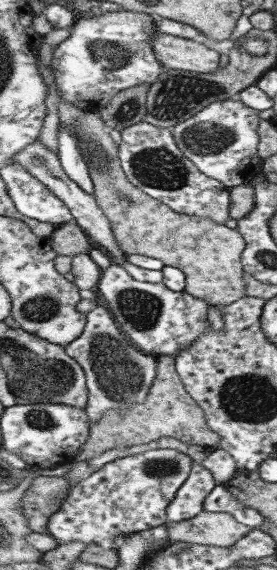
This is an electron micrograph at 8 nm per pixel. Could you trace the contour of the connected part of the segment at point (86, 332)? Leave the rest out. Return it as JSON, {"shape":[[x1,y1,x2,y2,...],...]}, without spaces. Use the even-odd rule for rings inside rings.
{"shape":[[96,305,88,312,82,335,64,347,66,355,72,357,85,373,88,390,85,412,89,421,97,421,111,409,128,411,146,399,155,378,157,359,134,347,108,308]]}

